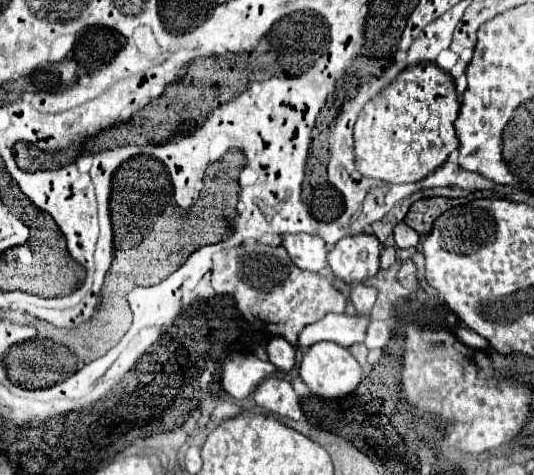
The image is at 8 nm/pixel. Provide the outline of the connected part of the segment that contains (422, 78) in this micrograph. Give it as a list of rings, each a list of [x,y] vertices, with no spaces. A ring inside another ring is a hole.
[[[422,63],[404,69],[394,83],[382,89],[374,99],[370,99],[358,115],[354,125],[354,153],[356,167],[362,175],[382,179],[388,183],[412,183],[424,179],[428,173],[438,169],[446,157],[458,147],[458,137],[454,133],[454,121],[458,117],[458,95],[452,77],[434,63]]]

